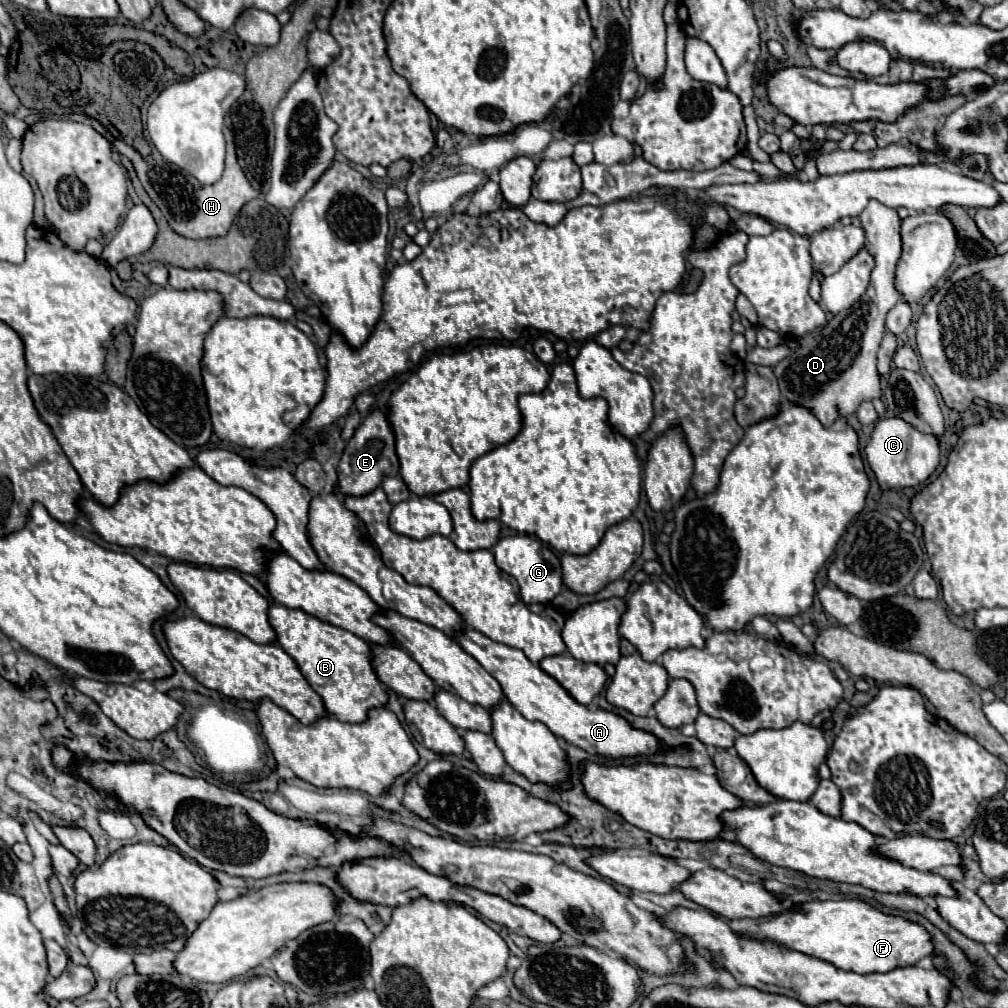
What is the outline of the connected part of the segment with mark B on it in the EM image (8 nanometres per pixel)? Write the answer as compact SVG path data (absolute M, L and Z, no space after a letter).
M282 604L270 606L268 622L276 632L276 642L288 656L294 658L312 690L322 698L328 714L340 722L364 722L370 708L386 704L386 688L376 678L372 668L372 652L368 642L344 628L318 620L304 610L286 608Z

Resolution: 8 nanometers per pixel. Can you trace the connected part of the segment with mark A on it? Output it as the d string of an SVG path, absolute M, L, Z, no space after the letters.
M470 626L456 632L454 640L460 644L464 652L474 656L490 676L498 680L504 698L510 704L514 704L520 710L520 714L524 714L528 720L538 720L546 724L552 730L552 734L564 738L574 746L580 746L588 754L620 758L620 756L636 756L636 754L654 754L660 750L656 736L632 728L624 718L612 712L588 710L586 706L572 700L572 696L552 676L540 670L538 664L530 662L522 650L494 642Z

